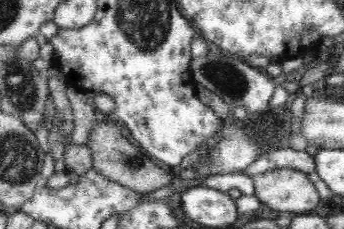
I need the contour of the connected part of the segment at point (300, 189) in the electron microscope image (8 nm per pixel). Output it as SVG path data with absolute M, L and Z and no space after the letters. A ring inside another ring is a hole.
M271 167L252 179L258 200L273 210L307 213L321 200L308 174L293 167Z

